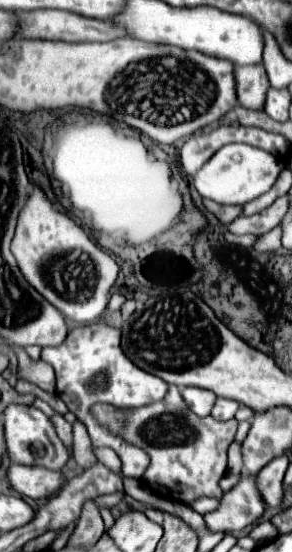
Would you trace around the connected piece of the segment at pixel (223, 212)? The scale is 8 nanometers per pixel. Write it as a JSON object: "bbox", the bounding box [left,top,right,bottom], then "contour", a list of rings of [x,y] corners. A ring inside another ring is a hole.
{"bbox":[203,200,241,224],"contour":[[[203,200],[203,206],[213,214],[217,216],[217,220],[221,224],[229,224],[233,222],[239,214],[241,214],[241,206],[223,206],[223,204],[217,204],[217,202],[211,202],[211,200]]]}

